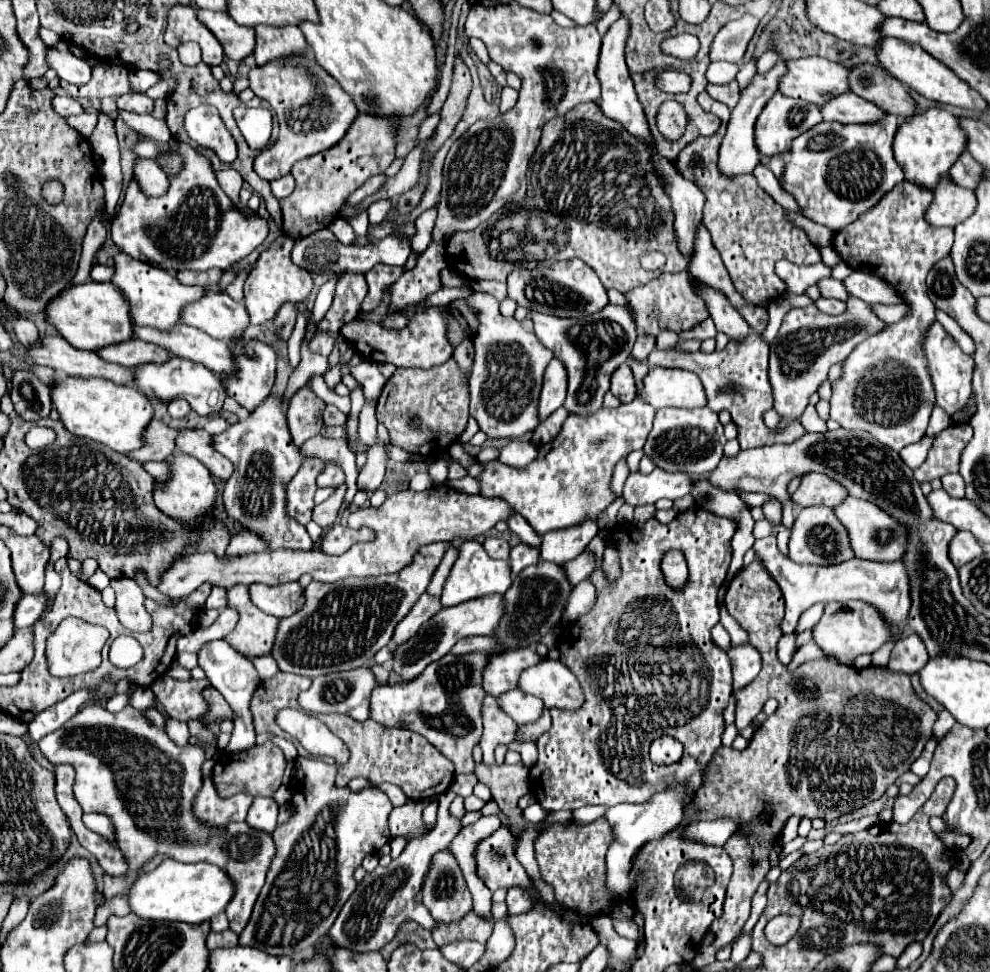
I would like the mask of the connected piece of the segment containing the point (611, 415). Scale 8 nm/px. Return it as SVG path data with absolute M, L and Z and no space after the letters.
M636 397L632 403L620 405L618 409L602 407L600 411L590 415L588 419L570 415L564 421L560 433L552 441L538 447L538 459L528 463L528 467L508 467L506 463L500 463L500 459L480 463L482 473L476 477L478 483L480 483L480 495L484 495L484 497L504 497L506 501L510 501L510 505L540 535L544 535L546 531L552 531L552 529L578 525L588 517L596 519L598 513L604 511L616 499L616 495L610 491L610 477L612 477L614 465L620 459L624 459L628 453L644 447L644 441L646 441L646 437L652 429L654 413L656 411L648 403L644 403Z

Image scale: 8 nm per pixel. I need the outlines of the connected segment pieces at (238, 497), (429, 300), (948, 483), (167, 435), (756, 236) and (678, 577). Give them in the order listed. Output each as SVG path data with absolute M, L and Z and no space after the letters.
M276 393L268 395L256 411L252 411L244 421L238 421L214 437L214 447L232 461L234 473L226 481L226 513L240 527L252 527L268 539L268 547L286 547L286 549L312 549L312 539L304 525L288 519L284 511L284 487L288 479L296 475L300 463L308 459L290 439L288 419L284 399Z
M443 286L437 292L429 295L423 302L423 306L424 308L429 308L433 306L449 305L456 300L469 297L471 292L472 291L470 291L470 288L467 286L461 288L448 288Z
M948 473L942 477L942 485L944 491L952 497L964 497L964 479L960 477L960 473Z
M152 419L144 429L144 443L136 451L130 451L128 457L136 459L138 463L144 461L164 461L174 451L174 437L176 429L164 425L158 419Z
M706 91L698 95L698 103L720 117L720 129L710 137L698 137L688 143L674 161L674 167L684 179L696 183L700 191L704 191L706 205L702 225L710 231L712 243L724 259L724 265L730 273L730 279L736 291L748 303L760 303L766 299L776 299L786 291L786 285L774 273L774 263L780 259L788 259L796 265L814 265L820 261L820 251L810 243L806 233L794 225L790 225L784 217L784 209L774 203L766 191L762 191L754 179L754 175L740 175L728 179L718 171L718 147L726 133L728 125L728 107L720 101L714 101Z
M668 551L662 559L662 573L666 577L666 583L680 591L680 587L684 587L684 583L688 583L688 567L686 567L686 559L680 551Z

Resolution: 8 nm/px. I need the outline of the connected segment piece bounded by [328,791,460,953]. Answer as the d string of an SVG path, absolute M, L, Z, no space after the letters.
M446 791L444 795L440 795L436 827L432 831L428 831L426 835L412 839L406 845L406 849L402 851L402 855L398 859L394 859L388 867L376 867L376 871L368 873L358 883L356 891L344 903L338 919L334 921L332 929L328 931L328 935L332 937L332 941L336 945L342 945L346 949L360 951L360 953L362 951L378 951L386 943L392 941L400 923L406 919L416 919L416 923L420 923L428 931L436 929L438 921L430 917L430 913L424 909L422 903L420 905L414 903L414 895L420 891L420 885L422 885L422 879L430 867L432 855L440 849L444 849L460 831L460 819L450 817L450 813L448 813L448 805L452 803L454 797L456 797L454 791Z

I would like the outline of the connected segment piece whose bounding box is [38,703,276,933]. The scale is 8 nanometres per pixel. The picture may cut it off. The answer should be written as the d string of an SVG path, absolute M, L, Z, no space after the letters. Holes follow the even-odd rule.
M100 703L80 709L64 727L42 739L38 747L52 765L72 763L76 767L74 795L78 803L84 813L106 813L114 821L118 847L128 859L130 871L142 871L148 859L162 853L184 863L206 861L230 875L236 883L236 897L228 903L226 915L234 933L244 931L276 847L272 835L250 829L246 823L204 827L192 815L192 799L200 791L202 763L206 761L204 747L178 747L136 707L108 713ZM186 811L188 835L182 833Z

